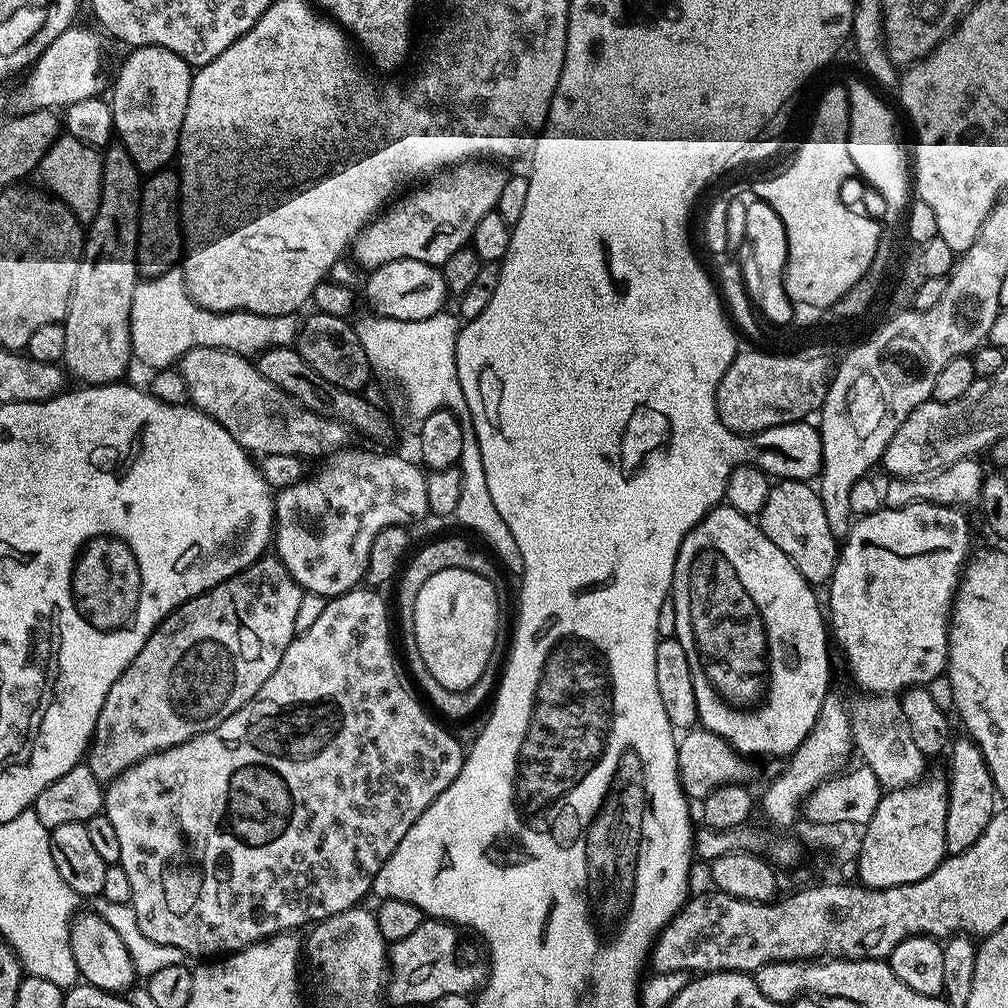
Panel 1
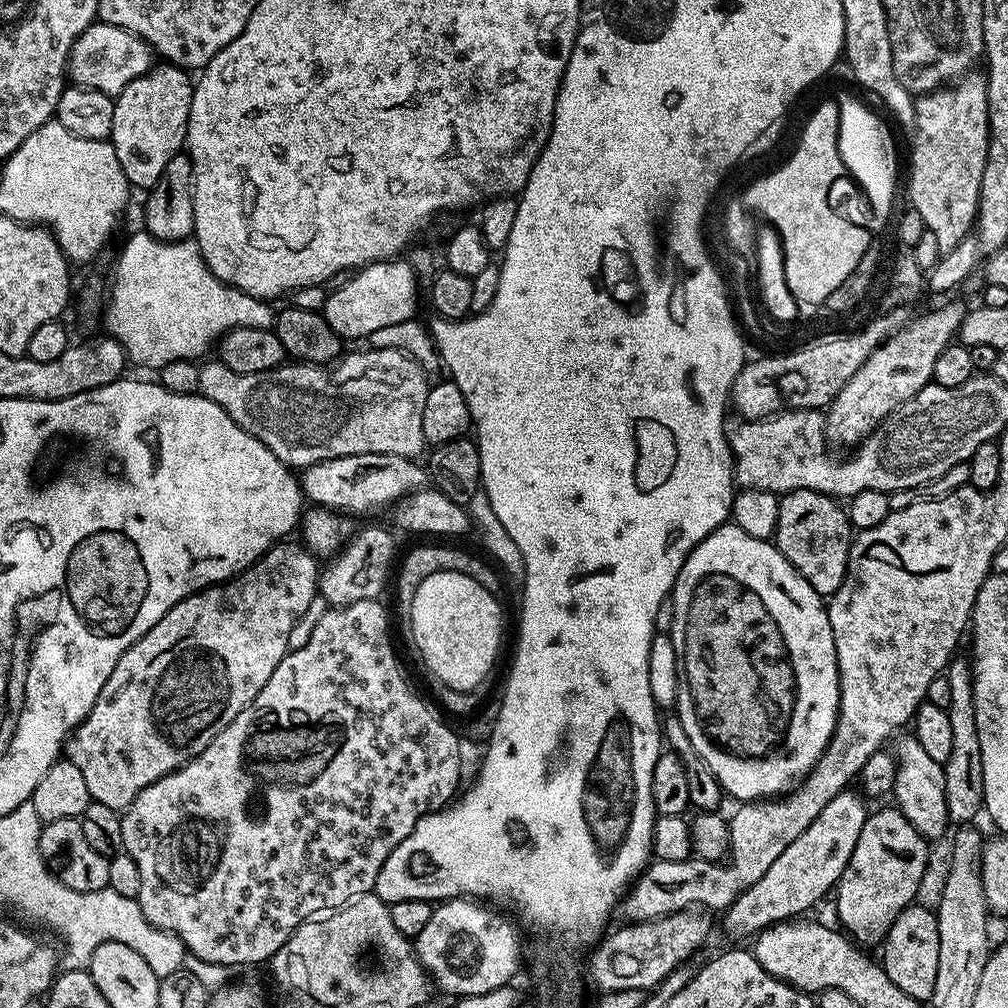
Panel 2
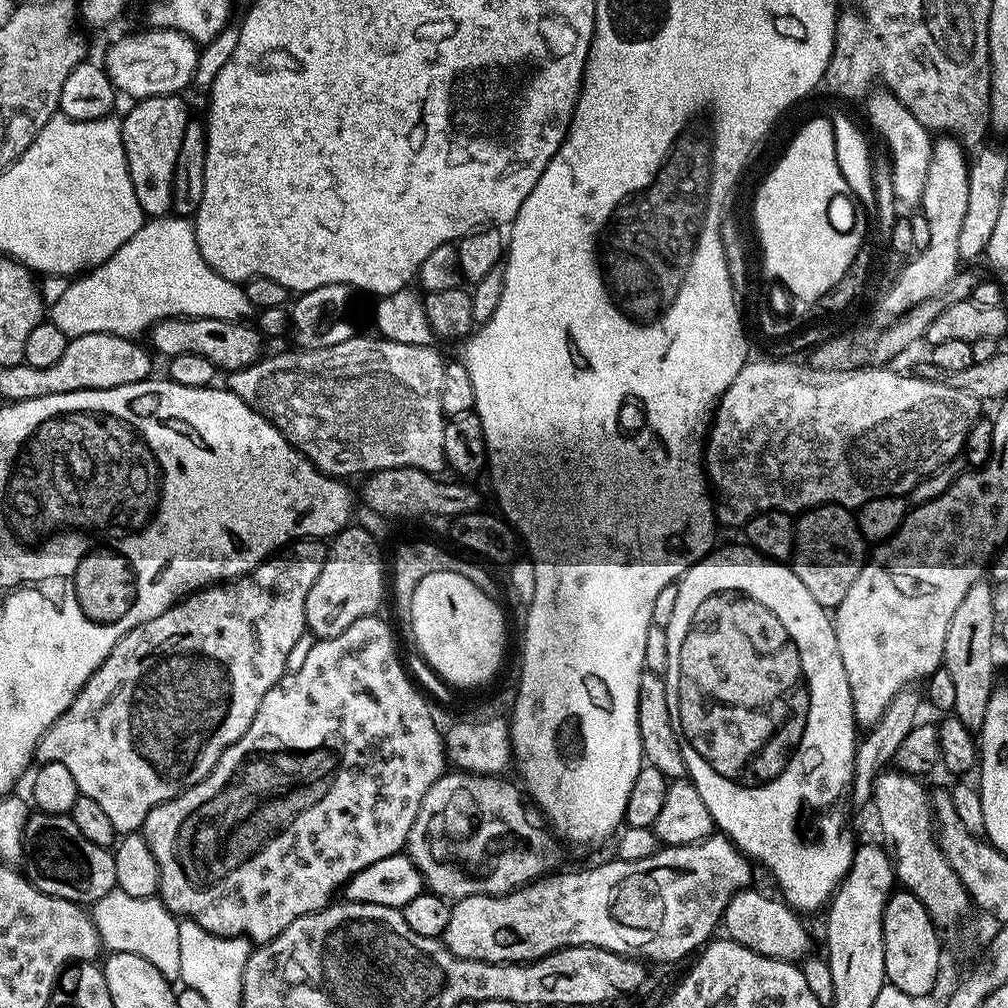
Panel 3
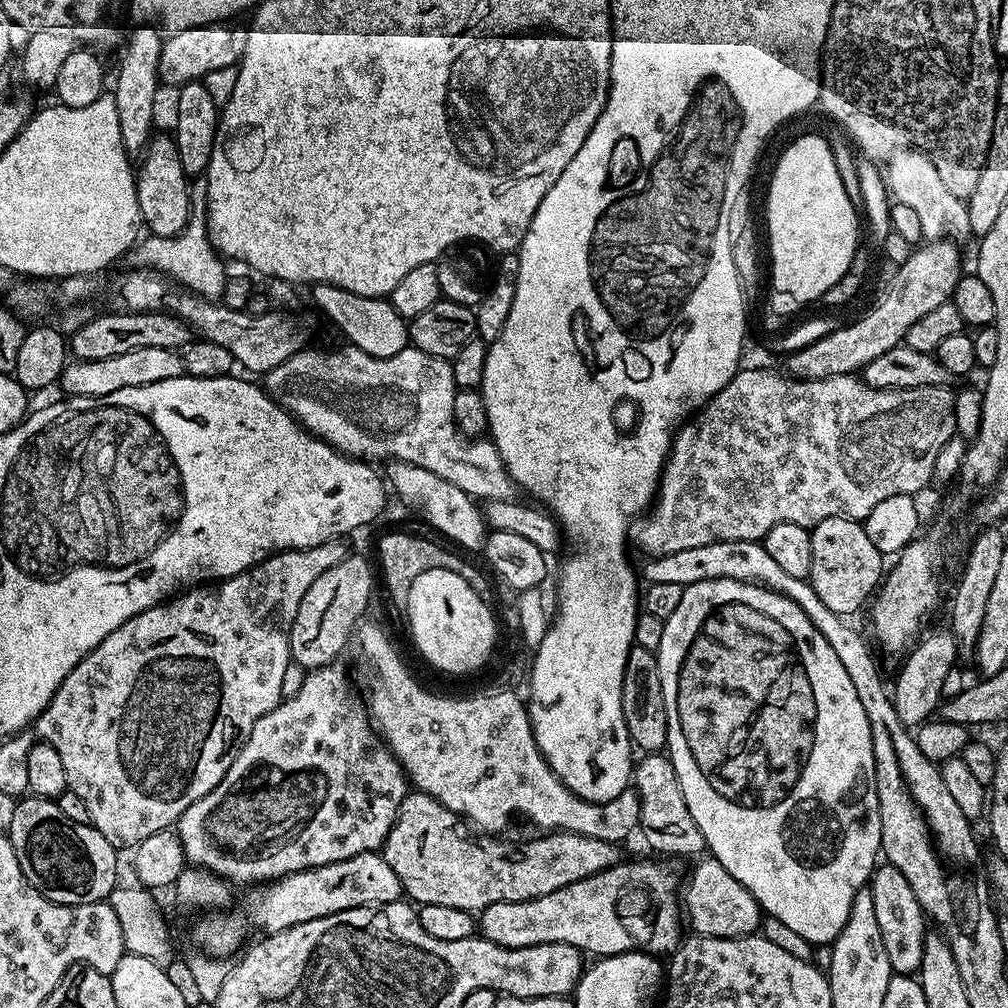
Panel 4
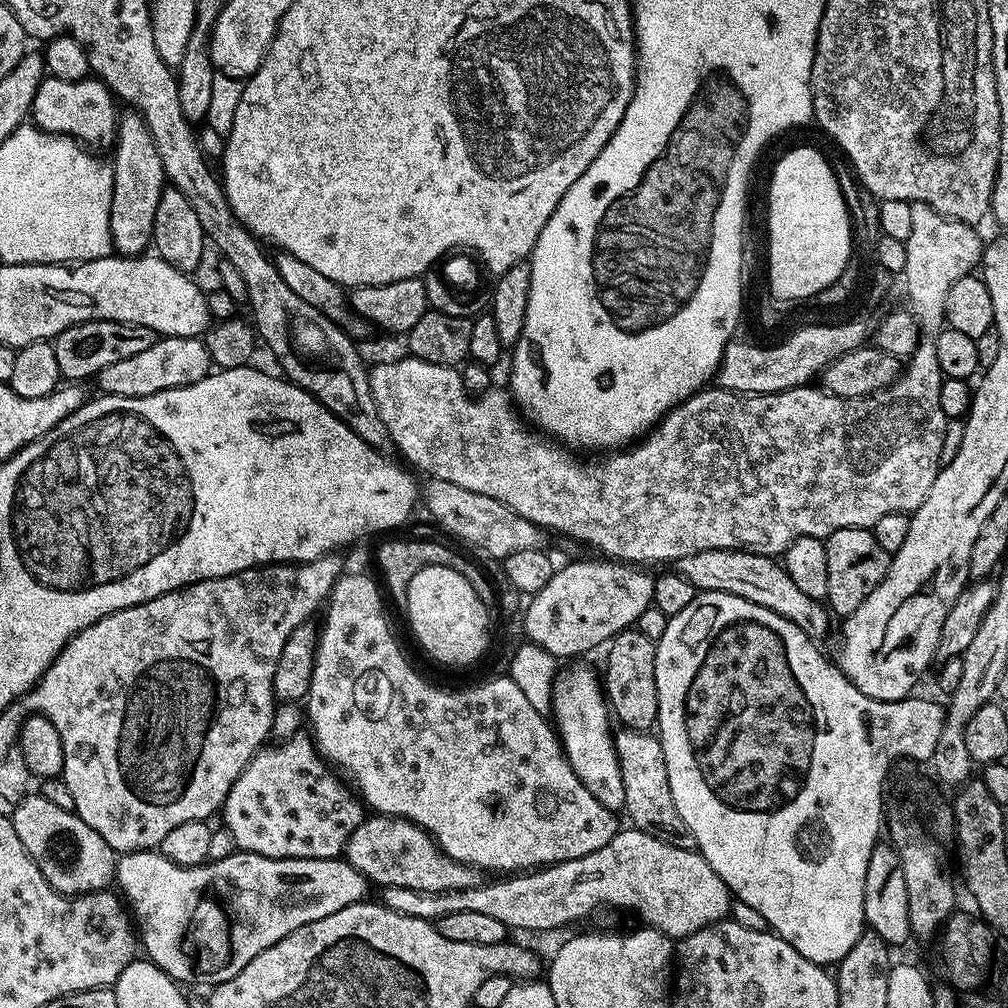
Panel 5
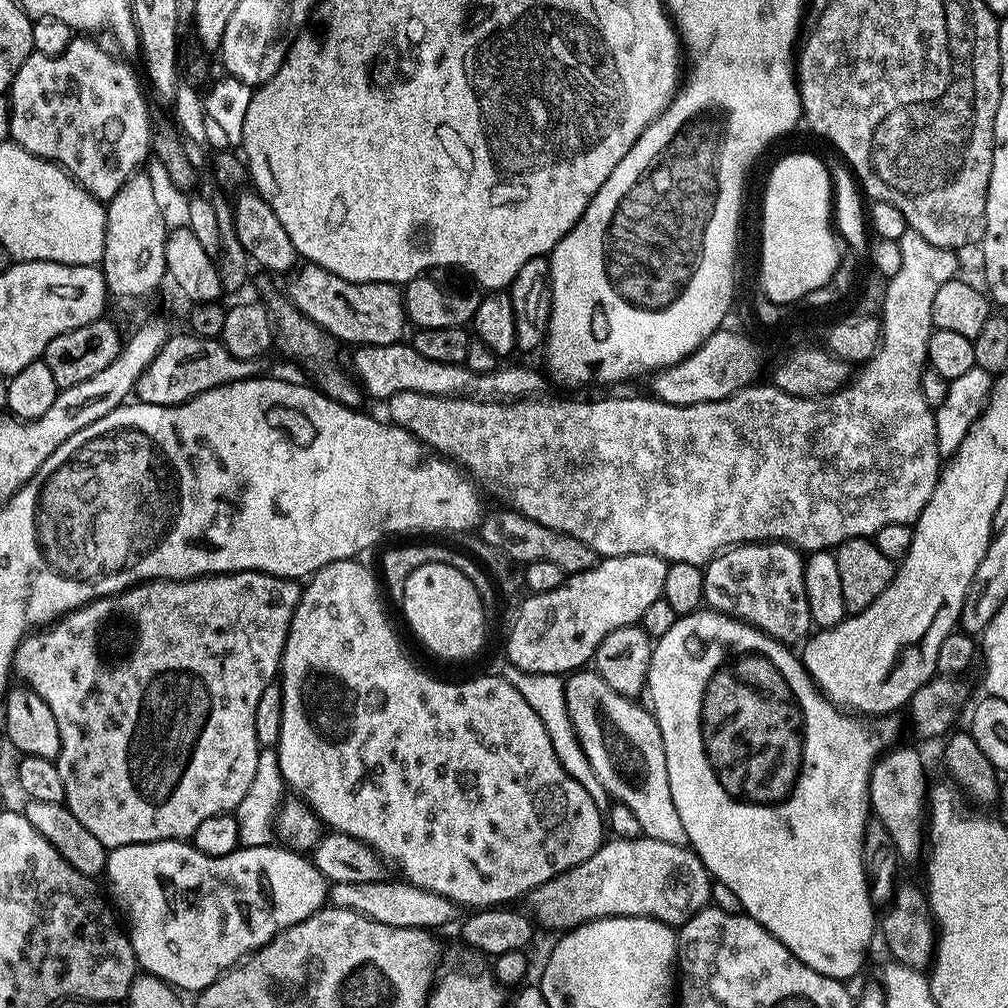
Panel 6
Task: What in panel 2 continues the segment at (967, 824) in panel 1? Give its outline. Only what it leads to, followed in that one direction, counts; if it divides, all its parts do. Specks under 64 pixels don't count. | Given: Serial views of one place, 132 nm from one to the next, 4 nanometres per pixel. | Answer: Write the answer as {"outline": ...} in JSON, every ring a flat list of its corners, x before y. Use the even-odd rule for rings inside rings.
{"outline":[[967,659,949,660,946,675,950,684,950,706,947,708,952,728,950,758,944,766,946,778,946,810,949,821,959,826,975,821,984,807,984,783,982,782,982,742,978,742,978,722,974,719,974,690,972,666]]}

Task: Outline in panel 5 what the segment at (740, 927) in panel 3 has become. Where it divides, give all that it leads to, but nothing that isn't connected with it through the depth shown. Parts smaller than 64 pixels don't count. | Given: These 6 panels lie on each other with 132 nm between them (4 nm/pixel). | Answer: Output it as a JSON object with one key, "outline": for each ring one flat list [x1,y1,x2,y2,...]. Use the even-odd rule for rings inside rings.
{"outline":[[631,826,625,827,626,830,617,831,614,838,610,838,610,842,606,842,606,846,602,846,602,850,594,850,594,854,586,854,582,858,574,858,573,860,567,860,561,864,550,864,539,870,529,870,523,874,508,874,503,878,492,878,487,882,481,882,476,884,473,888,467,888,466,890,450,890,449,892,423,892,422,890,406,890,405,888,389,888,383,889,384,897,382,897,382,903,384,907,394,910,398,914,406,914,410,918,422,918,429,922,435,922,441,920,446,914,458,914,465,910,470,910,477,914,486,914,490,918,495,918,497,922,502,922,510,930,516,930,521,928,524,932,548,932,551,928,560,928,563,924,572,924,575,920,584,920,591,914,595,908,625,908,628,912,637,912,641,916,643,923,649,928,656,928,660,932,665,932,667,936,673,938,683,938,694,934,698,930,702,930,706,926,711,924,718,924,721,920,725,919,729,915,733,897,730,895,728,887,722,882,722,878,718,878,718,874,714,874,714,870,704,860,704,857,700,855,699,851,691,848,679,848,673,844,668,844,665,840,660,840,656,836,651,836,645,832,640,831,639,828]]}

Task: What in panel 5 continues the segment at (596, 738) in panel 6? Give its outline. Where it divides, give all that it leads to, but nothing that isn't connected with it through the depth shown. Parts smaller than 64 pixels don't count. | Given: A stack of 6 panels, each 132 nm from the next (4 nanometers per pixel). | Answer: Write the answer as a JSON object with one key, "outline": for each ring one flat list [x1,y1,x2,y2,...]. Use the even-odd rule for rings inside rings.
{"outline":[[620,730,614,736,618,766,622,770,622,782,626,786,624,808,630,819,631,827,665,840,679,848,696,848,696,839,690,834,678,806,674,806,674,794,670,794,670,778,666,774,666,758,662,746,655,735,646,732]]}

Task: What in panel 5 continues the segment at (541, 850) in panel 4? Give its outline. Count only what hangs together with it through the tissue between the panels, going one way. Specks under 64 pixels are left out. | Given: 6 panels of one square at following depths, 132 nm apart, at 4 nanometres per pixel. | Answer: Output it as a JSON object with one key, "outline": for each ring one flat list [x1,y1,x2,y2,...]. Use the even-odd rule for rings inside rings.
{"outline":[[369,815,356,827,354,834,350,834,342,856,365,880,389,888,449,892,473,888,482,880,477,869,450,858,423,828,402,816]]}

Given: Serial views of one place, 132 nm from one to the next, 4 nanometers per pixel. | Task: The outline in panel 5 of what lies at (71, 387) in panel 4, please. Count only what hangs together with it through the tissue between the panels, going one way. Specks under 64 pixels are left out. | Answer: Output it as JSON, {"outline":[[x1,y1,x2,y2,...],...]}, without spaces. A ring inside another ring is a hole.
{"outline":[[161,336,147,350,134,354,134,358,122,358,122,362,114,362,114,366,106,366,94,377,95,383,100,383,99,391,106,396,149,396,162,390,170,390,178,386,190,386,203,376,209,375,213,367,210,354,206,350,203,339,174,338]]}

